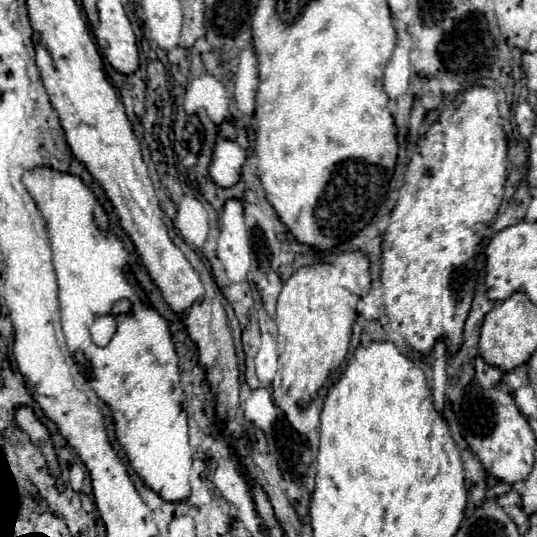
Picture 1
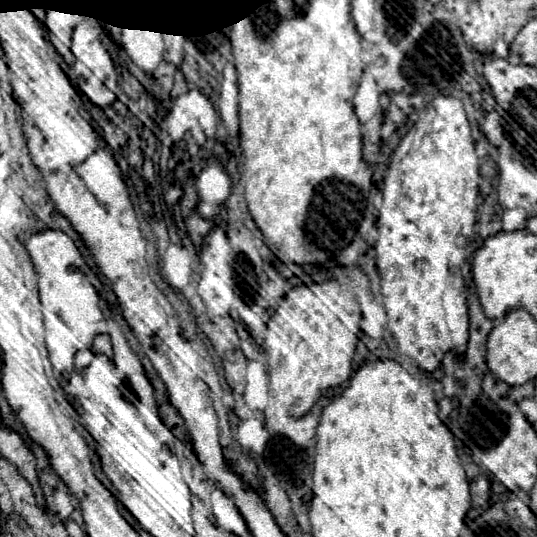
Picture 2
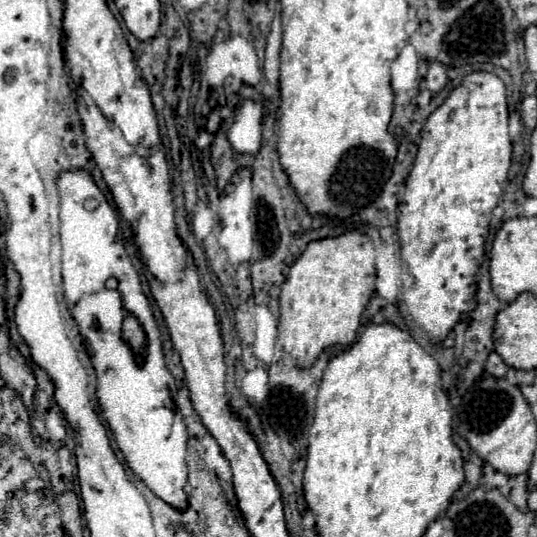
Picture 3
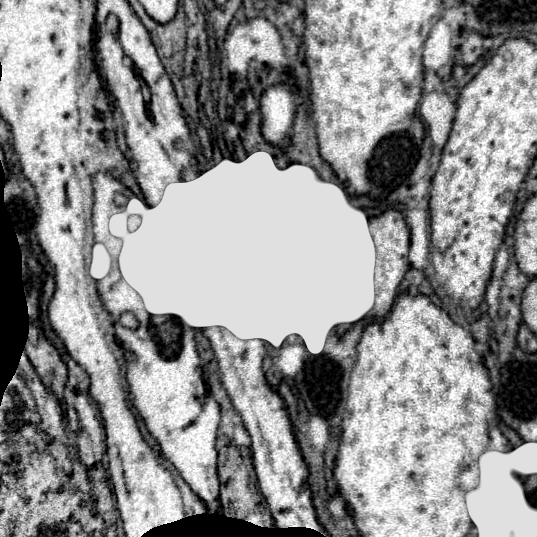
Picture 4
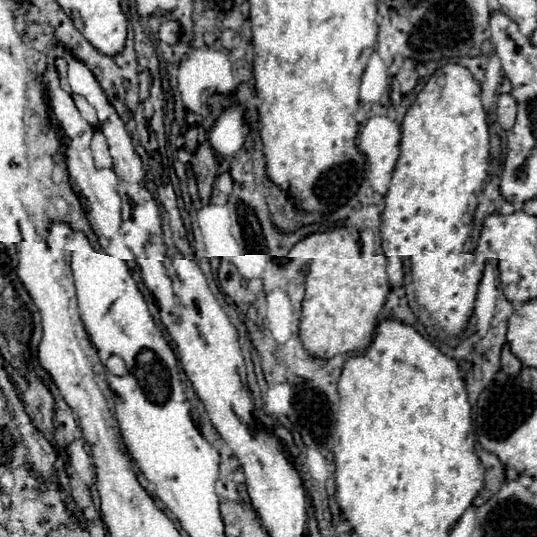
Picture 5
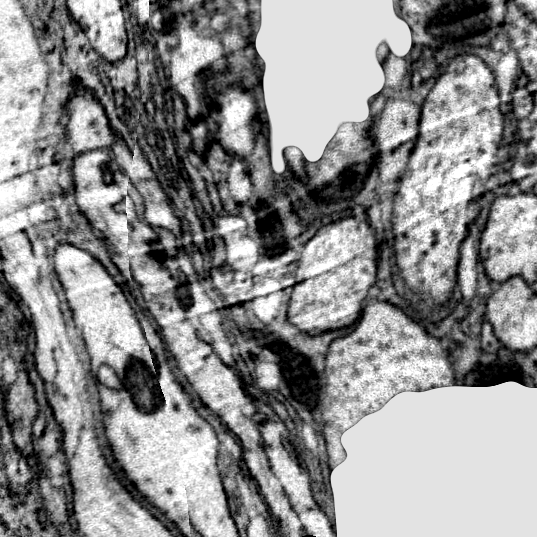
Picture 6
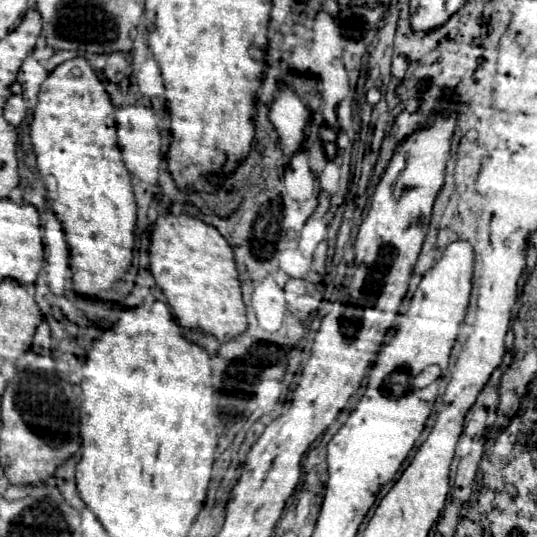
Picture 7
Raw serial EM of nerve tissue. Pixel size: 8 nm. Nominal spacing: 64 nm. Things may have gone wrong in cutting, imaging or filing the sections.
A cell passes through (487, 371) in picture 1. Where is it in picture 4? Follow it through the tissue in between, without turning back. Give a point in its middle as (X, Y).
(528, 340)

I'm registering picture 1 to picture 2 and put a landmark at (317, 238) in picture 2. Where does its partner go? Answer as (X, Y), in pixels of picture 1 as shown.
(329, 217)

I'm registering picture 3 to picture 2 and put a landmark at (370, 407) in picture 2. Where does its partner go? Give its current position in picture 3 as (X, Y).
(373, 376)

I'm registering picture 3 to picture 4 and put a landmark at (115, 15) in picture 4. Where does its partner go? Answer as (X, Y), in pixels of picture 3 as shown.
(91, 26)

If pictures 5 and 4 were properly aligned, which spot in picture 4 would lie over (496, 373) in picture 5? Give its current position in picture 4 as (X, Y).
(512, 345)

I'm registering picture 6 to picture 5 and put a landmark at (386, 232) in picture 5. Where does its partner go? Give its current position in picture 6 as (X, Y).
(397, 222)

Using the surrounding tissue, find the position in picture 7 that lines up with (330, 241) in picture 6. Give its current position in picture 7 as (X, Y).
(202, 245)

